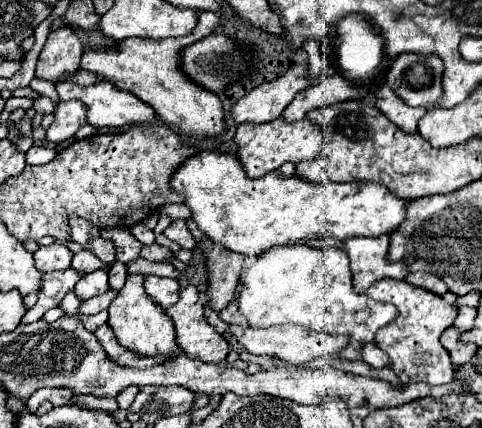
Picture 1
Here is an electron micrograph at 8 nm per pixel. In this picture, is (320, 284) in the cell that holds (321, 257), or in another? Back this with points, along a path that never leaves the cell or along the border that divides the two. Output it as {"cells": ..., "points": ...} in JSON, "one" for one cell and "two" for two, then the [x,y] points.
{"cells":"one","points":[[319,271]]}

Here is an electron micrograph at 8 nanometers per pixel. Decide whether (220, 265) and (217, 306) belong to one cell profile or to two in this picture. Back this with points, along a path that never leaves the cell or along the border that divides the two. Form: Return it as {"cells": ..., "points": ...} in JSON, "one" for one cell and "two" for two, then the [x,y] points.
{"cells":"one","points":[[220,284]]}

